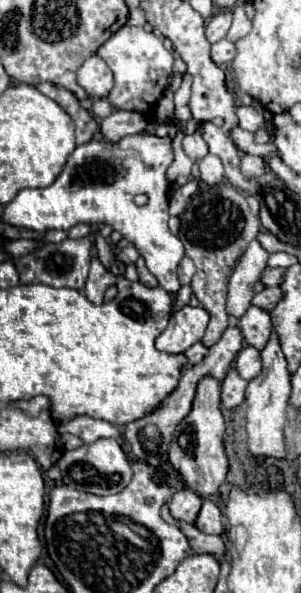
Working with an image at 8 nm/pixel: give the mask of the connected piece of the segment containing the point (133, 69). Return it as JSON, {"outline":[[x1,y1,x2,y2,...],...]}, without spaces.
{"outline":[[126,24,116,34,112,34,108,42,98,48,96,54,100,54,100,58,104,58,114,72,114,88,108,96,110,102,116,108,136,110,150,118,156,100,166,88,166,80,172,74,174,62,174,56,164,48,162,40,152,32,146,32,144,28,134,28]]}

